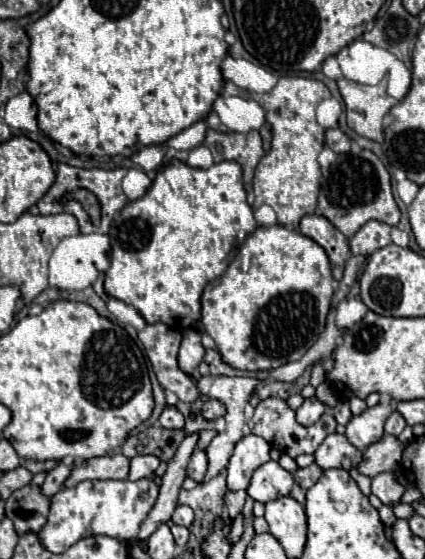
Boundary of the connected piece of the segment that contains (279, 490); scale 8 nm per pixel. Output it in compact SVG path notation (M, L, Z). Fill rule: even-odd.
M269 461L253 473L247 493L253 501L269 503L277 497L289 495L291 487L293 487L293 475L285 471L277 461Z

